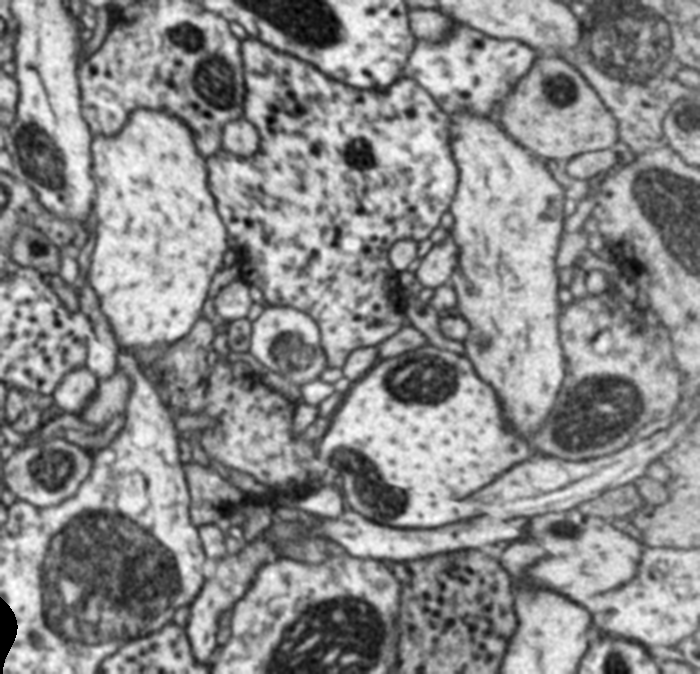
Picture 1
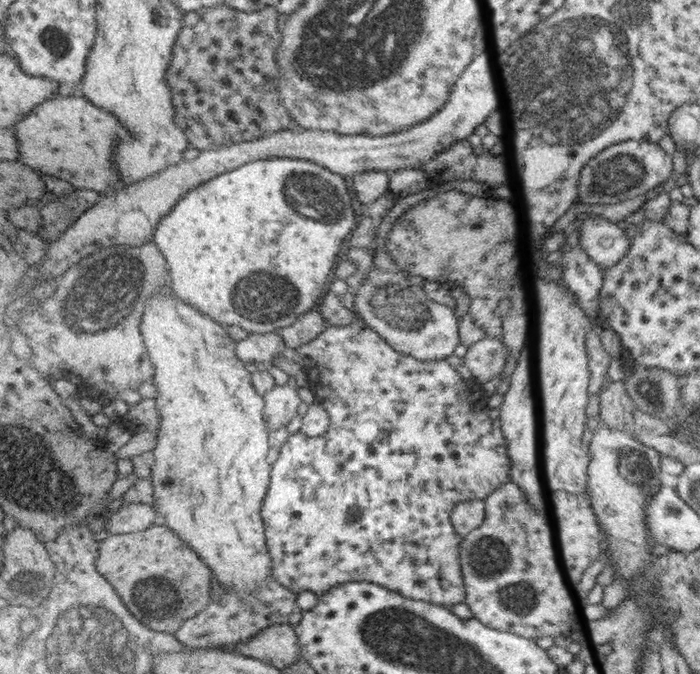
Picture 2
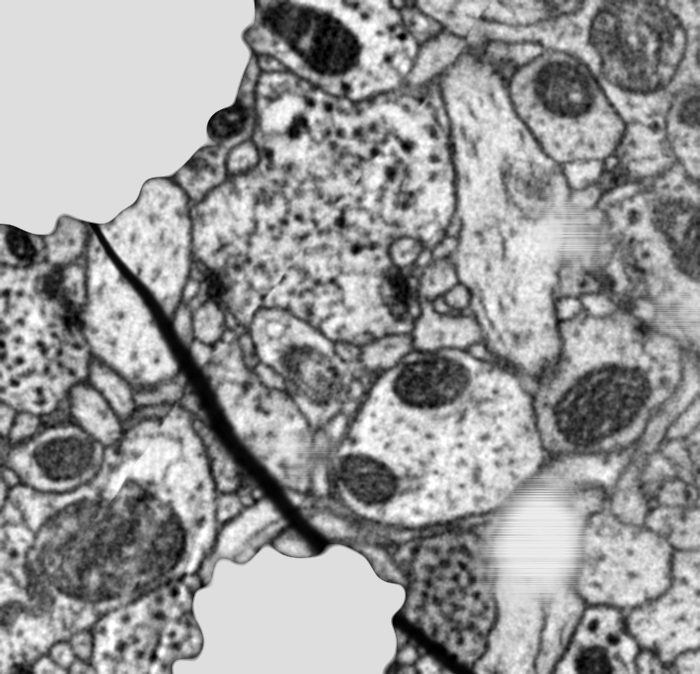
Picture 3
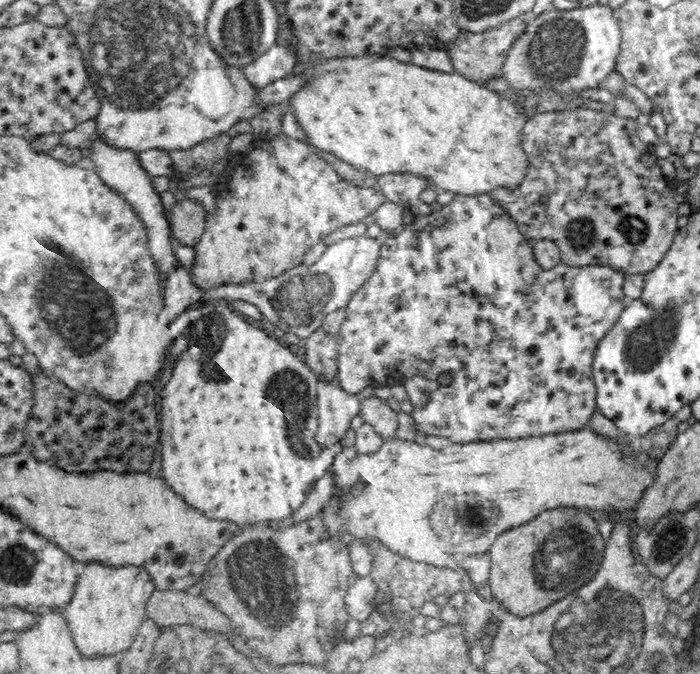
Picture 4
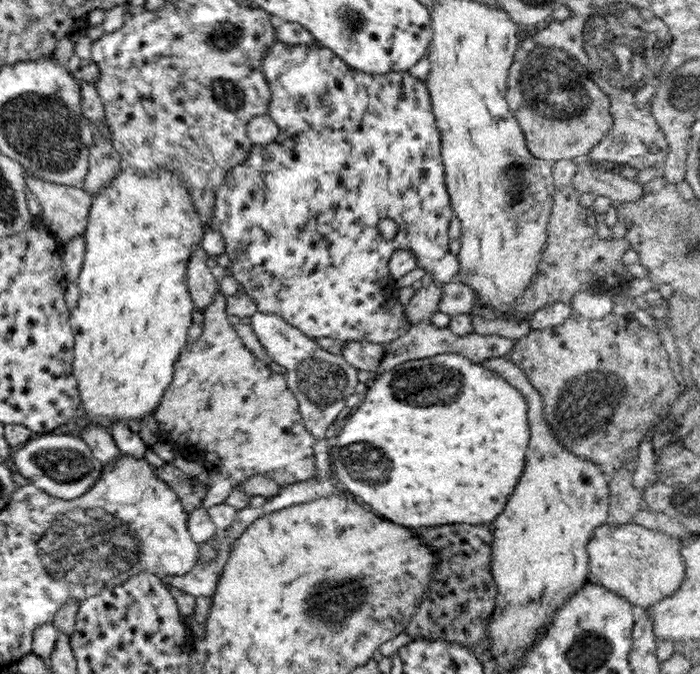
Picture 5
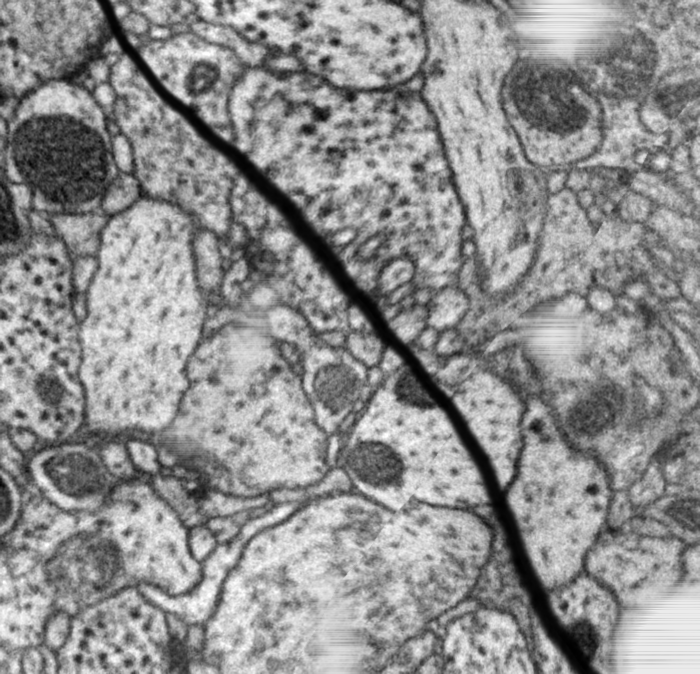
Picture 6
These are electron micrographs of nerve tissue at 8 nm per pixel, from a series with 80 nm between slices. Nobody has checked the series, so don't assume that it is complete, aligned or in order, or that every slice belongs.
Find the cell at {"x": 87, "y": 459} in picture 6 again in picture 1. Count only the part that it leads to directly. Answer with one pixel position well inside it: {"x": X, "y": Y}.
{"x": 46, "y": 473}

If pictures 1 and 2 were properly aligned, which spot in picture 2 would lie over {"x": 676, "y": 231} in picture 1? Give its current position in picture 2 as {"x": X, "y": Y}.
{"x": 39, "y": 460}

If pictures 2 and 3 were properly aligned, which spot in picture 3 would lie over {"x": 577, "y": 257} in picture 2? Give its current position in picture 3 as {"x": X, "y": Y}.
{"x": 107, "y": 387}

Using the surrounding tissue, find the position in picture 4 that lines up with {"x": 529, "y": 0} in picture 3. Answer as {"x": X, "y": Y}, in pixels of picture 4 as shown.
{"x": 654, "y": 534}

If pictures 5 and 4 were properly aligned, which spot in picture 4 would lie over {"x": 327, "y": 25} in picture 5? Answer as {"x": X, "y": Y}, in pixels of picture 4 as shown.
{"x": 641, "y": 322}

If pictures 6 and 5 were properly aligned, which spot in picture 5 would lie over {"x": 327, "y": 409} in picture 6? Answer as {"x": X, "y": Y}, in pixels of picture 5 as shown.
{"x": 316, "y": 404}

